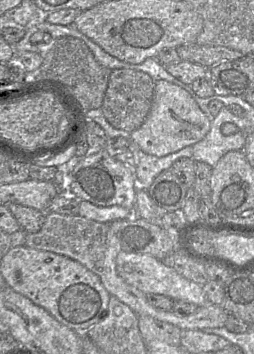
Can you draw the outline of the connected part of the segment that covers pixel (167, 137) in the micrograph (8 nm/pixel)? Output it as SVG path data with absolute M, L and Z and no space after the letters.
M159 80L155 82L149 114L143 124L130 133L130 139L144 153L161 157L199 142L209 132L210 125L208 116L188 91L166 80Z

